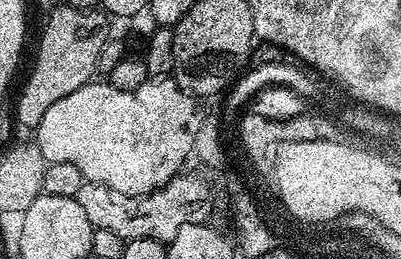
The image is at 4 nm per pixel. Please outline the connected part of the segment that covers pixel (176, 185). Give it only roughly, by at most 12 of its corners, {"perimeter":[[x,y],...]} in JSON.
{"perimeter":[[178,173],[163,189],[123,195],[83,180],[95,229],[168,243],[210,213],[209,180]]}

